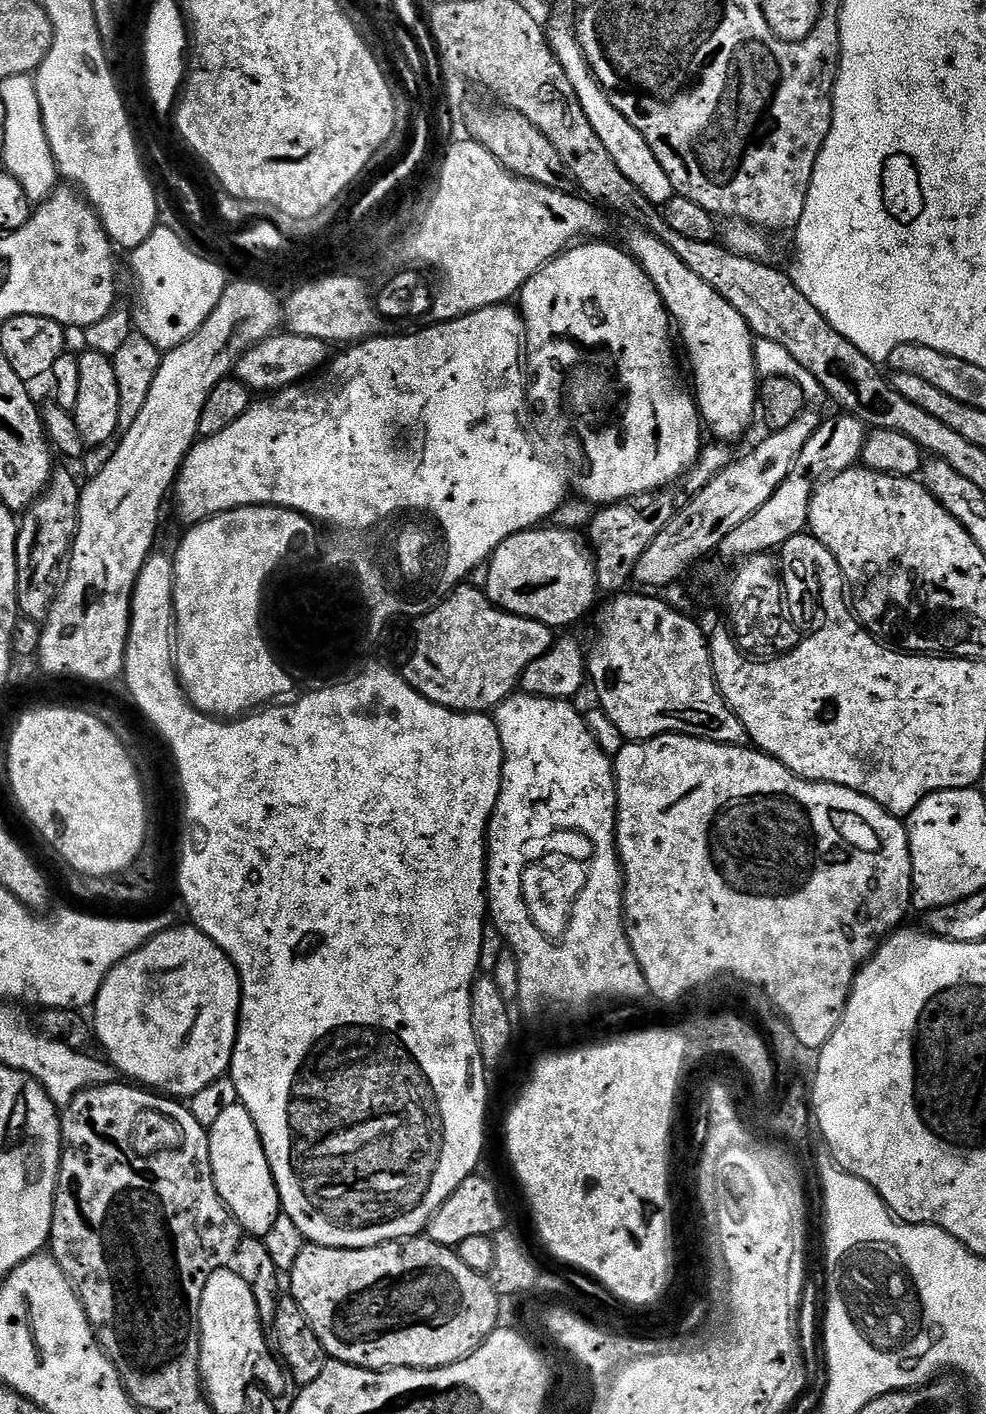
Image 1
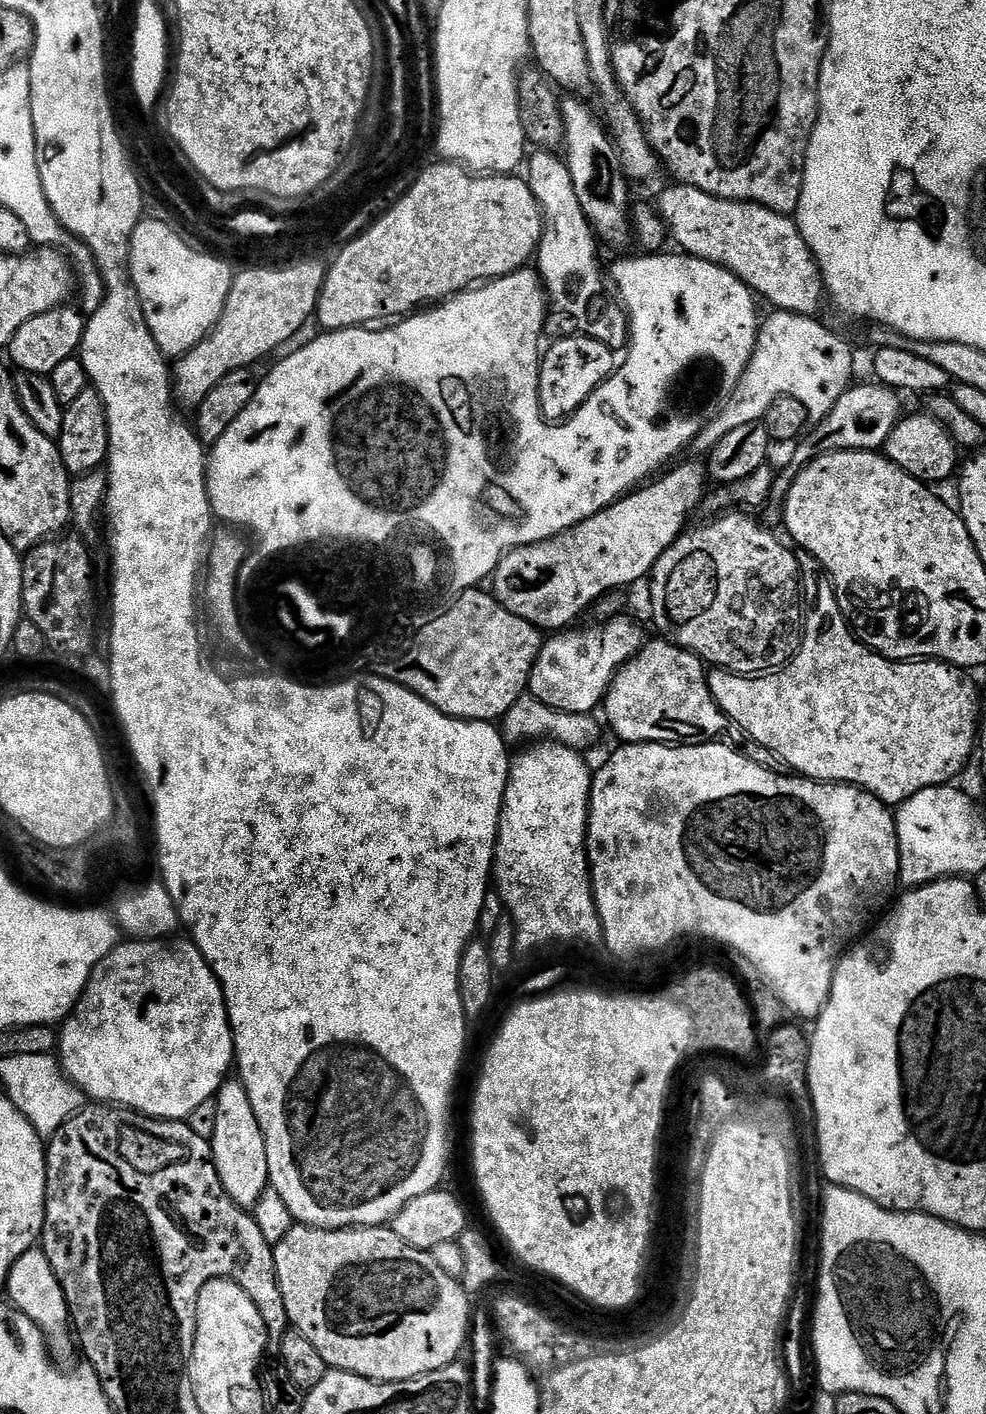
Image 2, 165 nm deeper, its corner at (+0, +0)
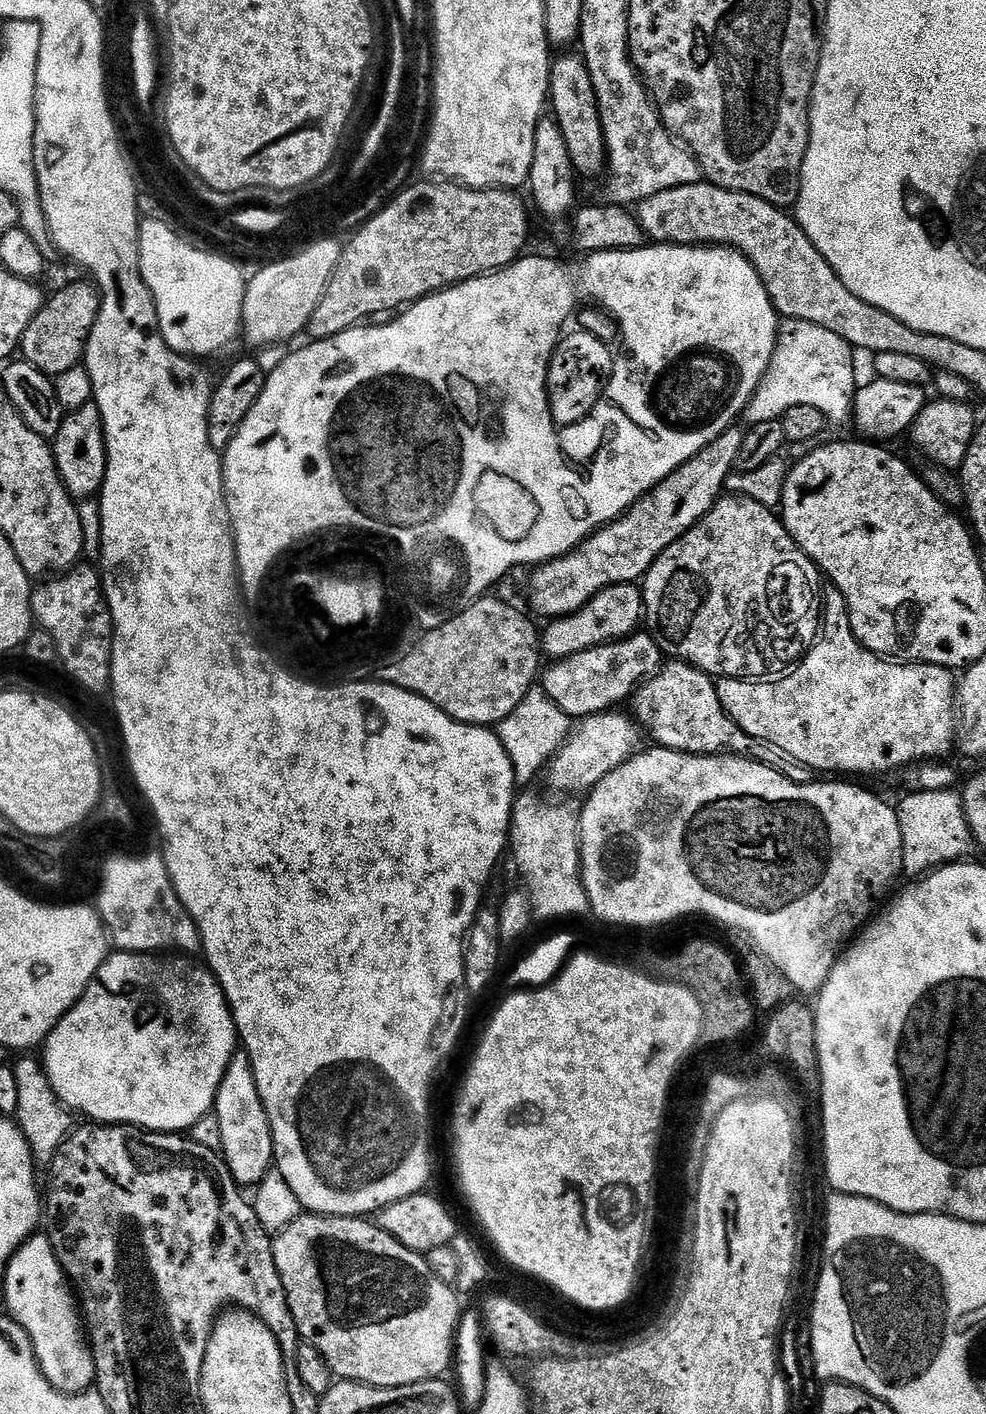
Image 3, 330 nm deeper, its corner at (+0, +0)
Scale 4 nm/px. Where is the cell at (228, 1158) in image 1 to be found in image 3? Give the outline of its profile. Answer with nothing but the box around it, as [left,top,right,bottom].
[214,1050,274,1186]

